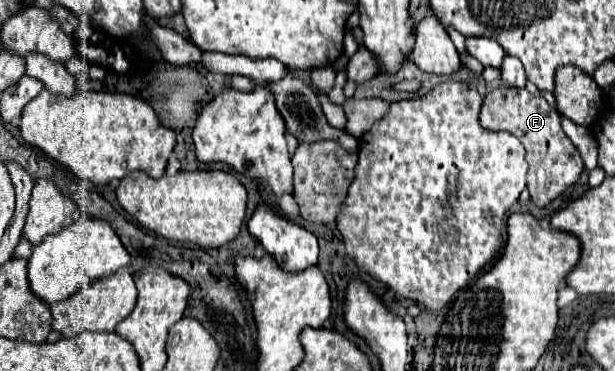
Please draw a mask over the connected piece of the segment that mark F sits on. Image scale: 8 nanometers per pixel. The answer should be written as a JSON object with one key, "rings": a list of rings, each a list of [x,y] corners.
{"rings":[[[496,88],[488,92],[482,102],[480,122],[484,128],[508,130],[520,138],[526,148],[526,160],[530,164],[528,190],[536,206],[544,208],[550,200],[558,198],[580,178],[580,172],[584,170],[580,152],[564,134],[558,112],[542,96],[530,94],[526,88]]]}

